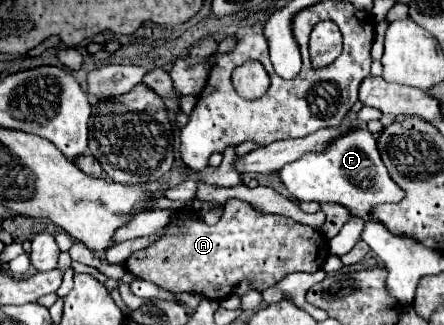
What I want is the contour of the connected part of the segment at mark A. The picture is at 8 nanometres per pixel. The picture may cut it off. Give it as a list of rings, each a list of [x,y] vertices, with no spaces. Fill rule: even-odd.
[[[229,199],[225,203],[223,217],[215,225],[203,223],[201,217],[195,215],[195,211],[177,211],[171,223],[167,225],[167,235],[155,241],[153,245],[149,245],[147,249],[133,253],[127,259],[127,271],[171,293],[197,293],[213,301],[223,301],[233,293],[233,289],[245,277],[251,277],[257,289],[263,291],[275,285],[277,281],[281,281],[289,273],[319,271],[325,259],[327,259],[327,239],[317,229],[301,225],[283,215],[259,215],[249,203],[239,199]]]

